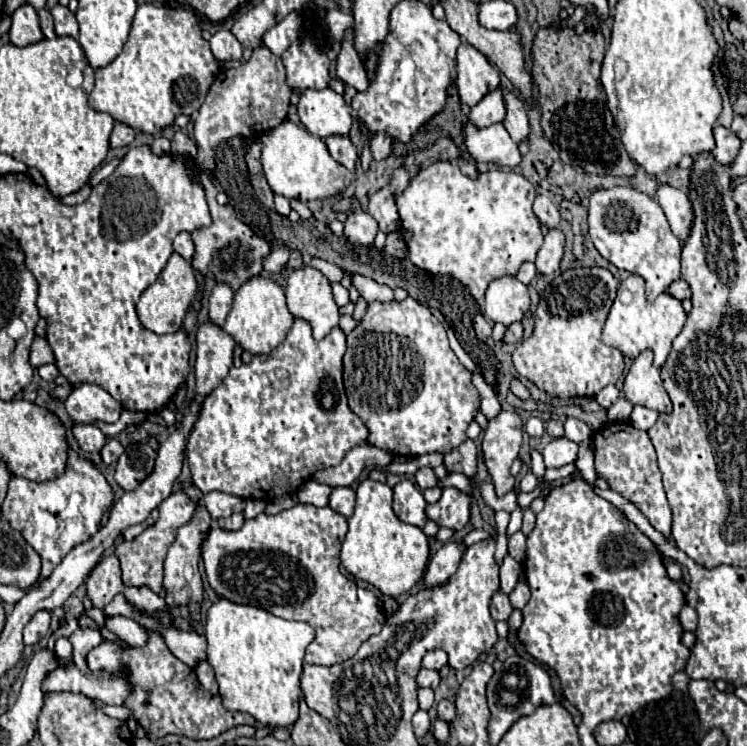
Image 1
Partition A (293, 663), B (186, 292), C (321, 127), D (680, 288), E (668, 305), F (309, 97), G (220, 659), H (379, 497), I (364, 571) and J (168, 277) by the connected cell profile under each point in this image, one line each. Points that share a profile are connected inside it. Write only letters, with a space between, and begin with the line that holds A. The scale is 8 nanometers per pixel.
A G
B J
C F
D
E
H I

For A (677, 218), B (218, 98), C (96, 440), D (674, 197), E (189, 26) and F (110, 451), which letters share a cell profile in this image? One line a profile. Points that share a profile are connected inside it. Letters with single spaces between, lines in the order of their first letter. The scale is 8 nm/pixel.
A D
B
C
E
F

